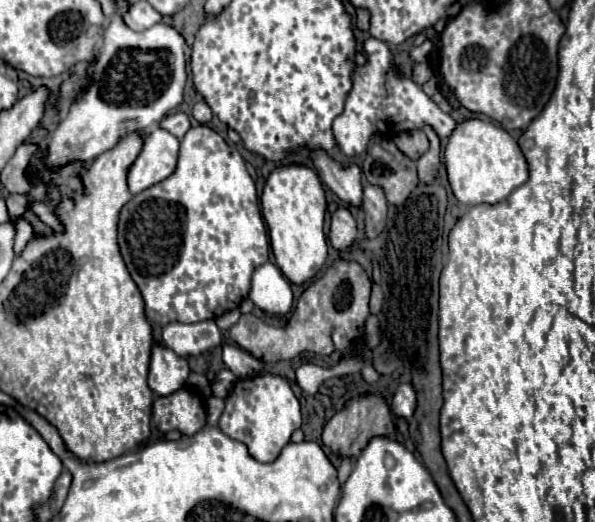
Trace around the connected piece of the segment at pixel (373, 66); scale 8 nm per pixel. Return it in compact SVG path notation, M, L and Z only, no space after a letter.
M371 37L365 41L363 47L367 55L367 65L357 67L355 85L345 101L345 111L335 119L333 125L333 133L341 153L347 157L359 155L365 151L369 137L375 133L385 133L393 137L401 131L421 129L425 123L429 123L437 131L441 141L449 141L451 133L457 127L457 121L449 113L443 113L417 83L413 83L407 75L399 73L393 67L389 45Z

